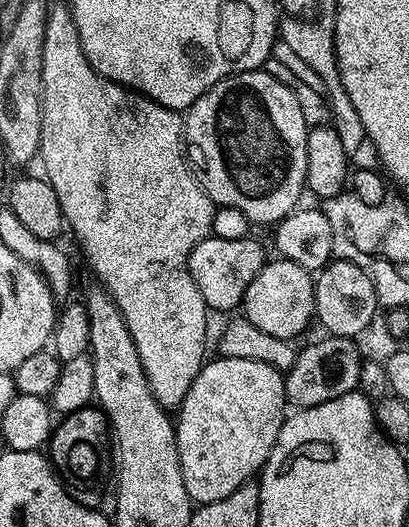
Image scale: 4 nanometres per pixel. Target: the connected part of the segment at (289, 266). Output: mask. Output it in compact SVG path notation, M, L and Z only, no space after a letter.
M276 257L273 263L272 260L265 262L264 268L258 273L258 277L254 277L254 281L250 281L250 289L246 289L242 304L243 318L248 319L250 324L256 325L258 329L262 329L263 333L268 333L273 337L296 341L308 326L313 326L316 313L316 306L314 305L315 288L313 272L302 269L302 265L298 265L294 261Z

